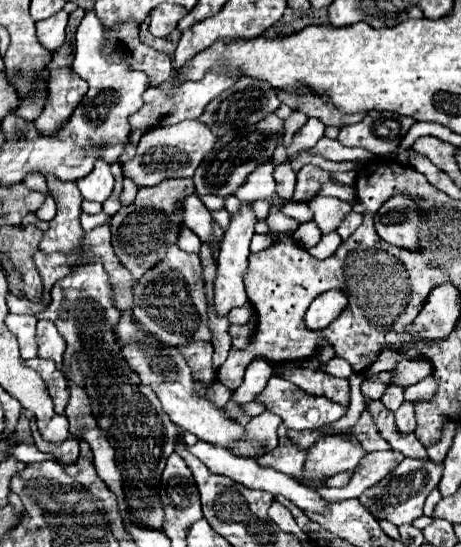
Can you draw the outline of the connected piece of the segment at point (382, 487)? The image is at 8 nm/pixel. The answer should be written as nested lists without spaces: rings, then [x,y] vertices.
[[[405,458],[393,472],[389,472],[379,484],[367,488],[361,496],[359,502],[363,504],[363,508],[367,508],[371,512],[373,518],[377,520],[389,520],[395,526],[401,524],[411,524],[415,518],[419,518],[423,514],[423,504],[425,498],[429,496],[429,492],[433,488],[437,488],[439,480],[443,474],[443,464],[433,464],[431,460],[423,462],[423,460],[413,460],[413,458]]]

